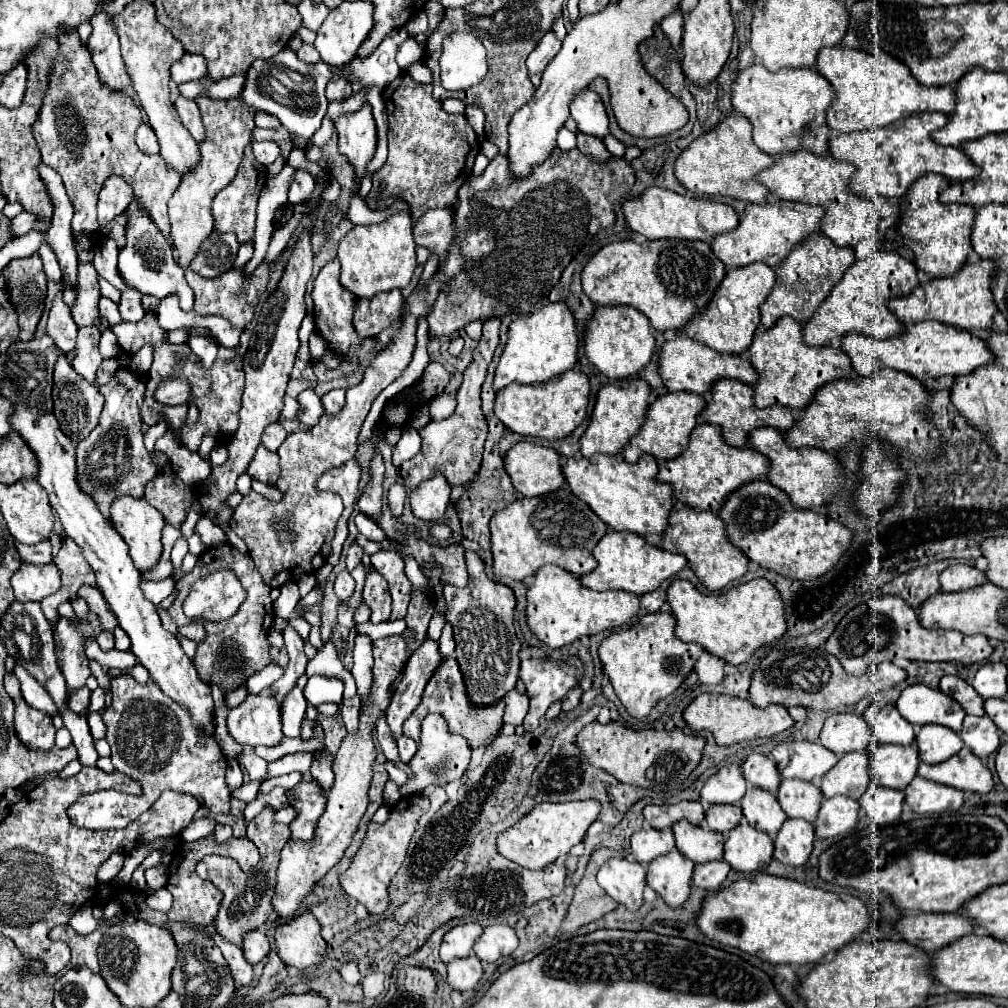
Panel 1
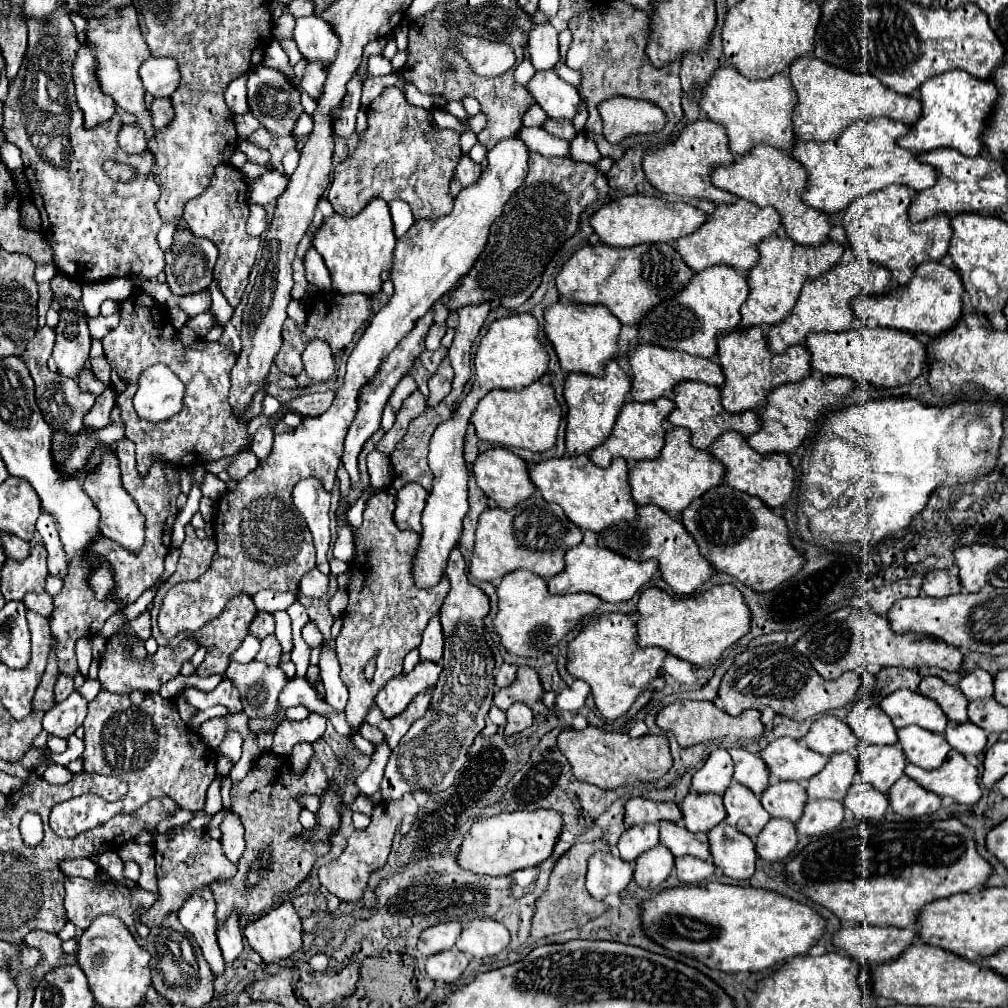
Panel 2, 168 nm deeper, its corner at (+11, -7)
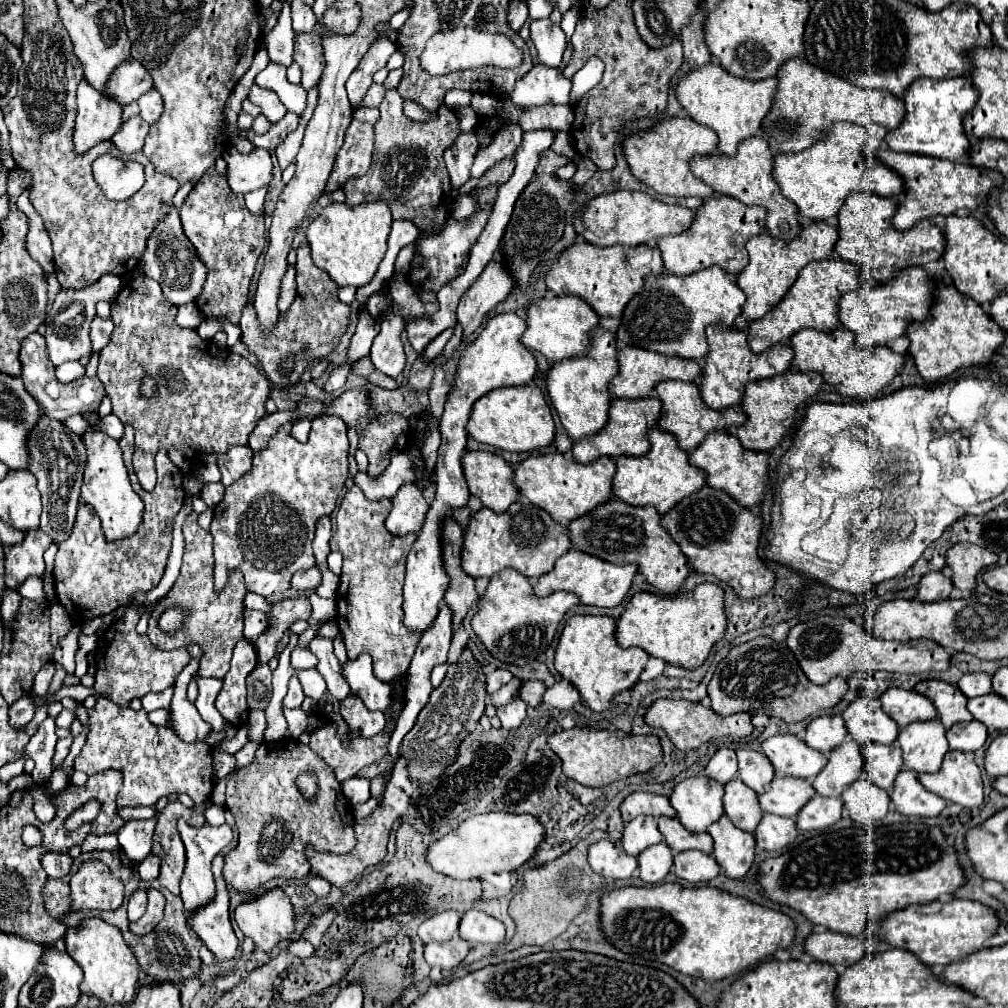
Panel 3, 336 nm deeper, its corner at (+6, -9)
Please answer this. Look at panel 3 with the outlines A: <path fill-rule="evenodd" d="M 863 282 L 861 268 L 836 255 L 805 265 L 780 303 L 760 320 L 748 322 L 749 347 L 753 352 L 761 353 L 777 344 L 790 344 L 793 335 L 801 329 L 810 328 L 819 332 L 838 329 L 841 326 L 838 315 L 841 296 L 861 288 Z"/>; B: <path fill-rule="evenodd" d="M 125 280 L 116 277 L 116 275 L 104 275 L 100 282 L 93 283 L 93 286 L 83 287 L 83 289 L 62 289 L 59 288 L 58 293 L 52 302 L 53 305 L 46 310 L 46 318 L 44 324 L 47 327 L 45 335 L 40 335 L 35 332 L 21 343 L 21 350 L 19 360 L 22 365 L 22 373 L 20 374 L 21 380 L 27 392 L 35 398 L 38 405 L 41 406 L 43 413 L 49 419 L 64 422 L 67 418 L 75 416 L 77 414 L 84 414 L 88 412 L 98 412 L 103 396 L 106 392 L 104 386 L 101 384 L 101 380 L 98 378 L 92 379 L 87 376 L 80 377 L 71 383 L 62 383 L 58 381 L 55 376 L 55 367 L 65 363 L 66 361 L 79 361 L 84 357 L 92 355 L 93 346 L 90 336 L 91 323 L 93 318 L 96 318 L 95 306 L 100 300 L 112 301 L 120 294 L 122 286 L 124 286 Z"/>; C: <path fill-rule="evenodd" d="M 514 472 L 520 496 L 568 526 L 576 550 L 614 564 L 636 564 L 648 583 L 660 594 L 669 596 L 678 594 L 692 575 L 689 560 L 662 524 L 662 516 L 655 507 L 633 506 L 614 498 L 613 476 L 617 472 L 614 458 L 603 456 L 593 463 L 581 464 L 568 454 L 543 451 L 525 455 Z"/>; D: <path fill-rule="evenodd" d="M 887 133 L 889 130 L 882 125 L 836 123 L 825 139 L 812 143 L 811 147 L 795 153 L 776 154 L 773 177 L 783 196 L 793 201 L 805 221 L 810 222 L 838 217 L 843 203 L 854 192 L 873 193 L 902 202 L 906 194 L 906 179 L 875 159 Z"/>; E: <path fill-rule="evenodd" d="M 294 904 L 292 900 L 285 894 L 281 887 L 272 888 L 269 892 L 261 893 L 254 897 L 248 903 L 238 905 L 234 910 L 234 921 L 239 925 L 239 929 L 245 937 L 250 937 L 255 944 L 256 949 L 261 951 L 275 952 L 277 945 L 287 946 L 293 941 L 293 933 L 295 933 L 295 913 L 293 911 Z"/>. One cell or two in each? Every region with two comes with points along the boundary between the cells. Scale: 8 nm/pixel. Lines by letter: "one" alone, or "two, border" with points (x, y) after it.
A: one
B: two, border (44, 336), (48, 358), (55, 366)
C: two, border (613, 498), (611, 497), (602, 505), (581, 517), (575, 518), (567, 525)
D: one
E: one

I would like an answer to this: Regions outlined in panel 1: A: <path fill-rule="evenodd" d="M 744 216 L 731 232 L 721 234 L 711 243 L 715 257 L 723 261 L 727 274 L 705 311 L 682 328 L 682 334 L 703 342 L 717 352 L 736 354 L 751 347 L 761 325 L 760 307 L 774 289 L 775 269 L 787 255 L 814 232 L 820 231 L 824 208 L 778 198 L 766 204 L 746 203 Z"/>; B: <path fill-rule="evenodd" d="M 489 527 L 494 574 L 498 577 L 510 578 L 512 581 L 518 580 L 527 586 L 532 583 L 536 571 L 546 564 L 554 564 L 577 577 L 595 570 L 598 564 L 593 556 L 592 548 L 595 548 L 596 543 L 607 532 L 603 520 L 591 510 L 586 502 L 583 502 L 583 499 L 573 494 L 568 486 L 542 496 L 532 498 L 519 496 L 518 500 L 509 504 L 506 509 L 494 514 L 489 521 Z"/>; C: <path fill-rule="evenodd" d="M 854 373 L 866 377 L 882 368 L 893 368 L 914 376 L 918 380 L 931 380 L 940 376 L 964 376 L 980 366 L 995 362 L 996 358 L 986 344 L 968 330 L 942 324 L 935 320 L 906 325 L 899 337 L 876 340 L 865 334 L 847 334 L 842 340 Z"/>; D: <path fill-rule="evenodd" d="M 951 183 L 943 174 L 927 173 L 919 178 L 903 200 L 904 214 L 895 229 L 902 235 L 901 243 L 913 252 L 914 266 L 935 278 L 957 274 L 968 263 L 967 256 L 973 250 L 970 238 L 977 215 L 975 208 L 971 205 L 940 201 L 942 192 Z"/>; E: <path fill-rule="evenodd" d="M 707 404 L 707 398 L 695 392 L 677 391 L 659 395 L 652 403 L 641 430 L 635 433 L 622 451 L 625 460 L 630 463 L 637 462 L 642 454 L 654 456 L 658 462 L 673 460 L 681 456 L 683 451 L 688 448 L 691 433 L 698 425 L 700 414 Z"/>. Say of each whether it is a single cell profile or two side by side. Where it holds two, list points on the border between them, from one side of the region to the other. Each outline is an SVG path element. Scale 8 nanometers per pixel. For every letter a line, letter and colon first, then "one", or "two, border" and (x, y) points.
A: two, border (727, 269), (747, 265), (755, 261), (763, 261), (774, 269)
B: one
C: one
D: one
E: one

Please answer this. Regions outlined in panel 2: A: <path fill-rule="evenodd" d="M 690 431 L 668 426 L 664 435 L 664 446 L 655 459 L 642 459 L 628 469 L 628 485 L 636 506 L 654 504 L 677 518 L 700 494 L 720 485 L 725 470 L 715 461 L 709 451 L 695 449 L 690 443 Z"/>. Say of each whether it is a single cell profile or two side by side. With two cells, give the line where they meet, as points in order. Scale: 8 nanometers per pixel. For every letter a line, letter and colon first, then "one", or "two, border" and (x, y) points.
A: one

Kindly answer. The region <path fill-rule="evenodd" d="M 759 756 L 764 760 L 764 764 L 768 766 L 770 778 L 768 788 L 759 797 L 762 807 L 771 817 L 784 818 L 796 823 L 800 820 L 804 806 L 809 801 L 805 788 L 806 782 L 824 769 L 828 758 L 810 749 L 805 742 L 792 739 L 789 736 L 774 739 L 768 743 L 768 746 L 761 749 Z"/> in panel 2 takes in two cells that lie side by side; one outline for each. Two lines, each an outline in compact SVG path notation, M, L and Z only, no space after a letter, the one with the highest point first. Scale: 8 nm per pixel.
M789 736L774 739L761 749L759 756L768 766L770 781L797 781L803 785L820 773L828 761L805 742Z
M770 781L759 797L765 812L771 817L784 818L796 823L809 801L805 785L797 781Z

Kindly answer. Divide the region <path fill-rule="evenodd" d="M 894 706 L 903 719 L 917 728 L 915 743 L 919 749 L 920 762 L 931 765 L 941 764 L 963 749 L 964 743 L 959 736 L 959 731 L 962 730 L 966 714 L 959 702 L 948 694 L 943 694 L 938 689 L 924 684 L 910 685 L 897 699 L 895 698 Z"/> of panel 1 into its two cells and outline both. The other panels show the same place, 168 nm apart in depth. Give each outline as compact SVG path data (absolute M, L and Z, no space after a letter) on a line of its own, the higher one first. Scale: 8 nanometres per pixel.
M924 684L910 685L894 700L901 717L915 728L925 725L946 726L959 733L966 716L954 698Z
M938 725L917 728L915 743L919 749L920 762L931 765L946 762L964 747L959 733Z

